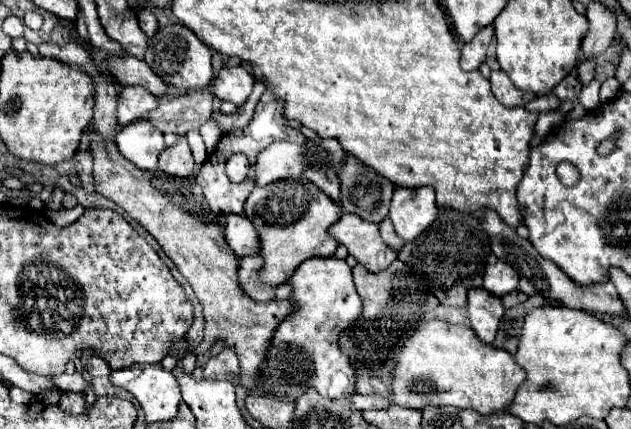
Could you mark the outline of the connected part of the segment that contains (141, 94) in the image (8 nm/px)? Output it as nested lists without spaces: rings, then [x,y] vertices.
[[[121,87],[119,105],[117,105],[117,121],[119,125],[129,125],[135,119],[147,117],[149,111],[157,107],[157,97],[143,87]]]

